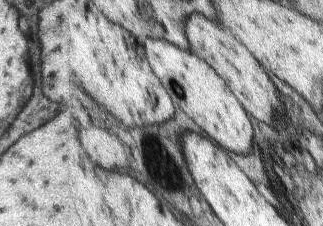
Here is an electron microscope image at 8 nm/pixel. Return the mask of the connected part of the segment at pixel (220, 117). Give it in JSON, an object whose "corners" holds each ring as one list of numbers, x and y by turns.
{"corners":[[146,39,146,53,152,61,154,73,165,83,174,99,178,99,180,108,203,131,215,140,217,144,226,148,228,152,246,155,252,151,254,145,255,126,250,123,250,115,238,98,229,89,223,77,199,55,190,49,182,49,165,39]]}

